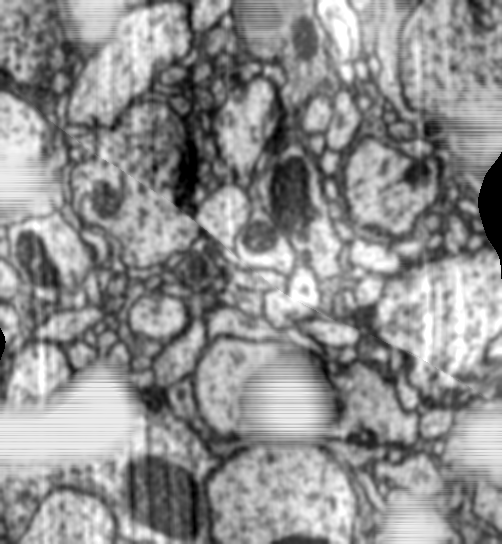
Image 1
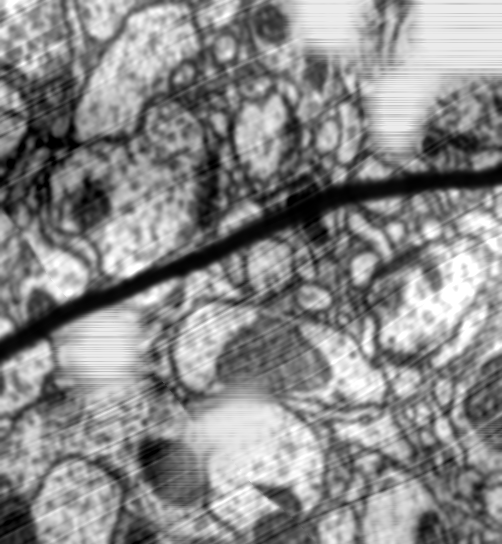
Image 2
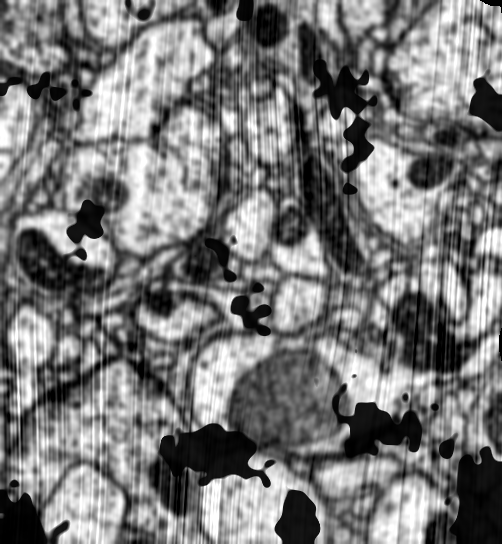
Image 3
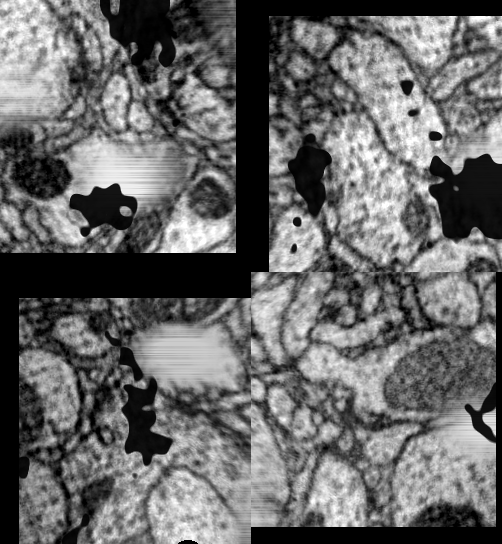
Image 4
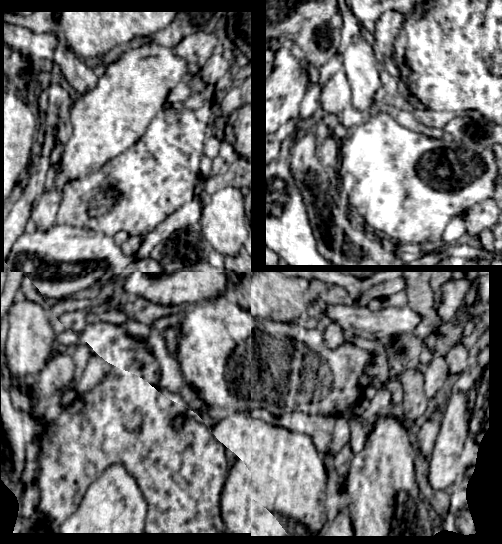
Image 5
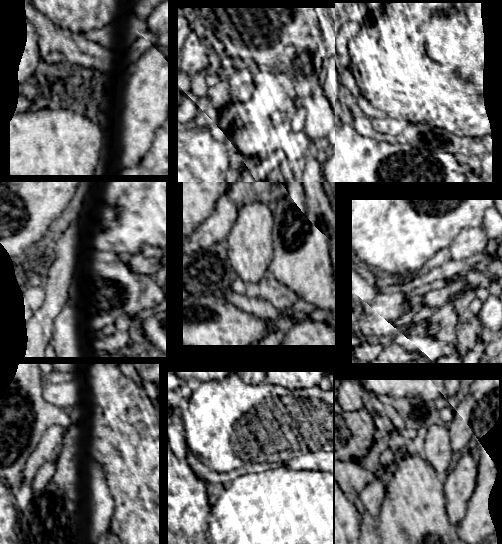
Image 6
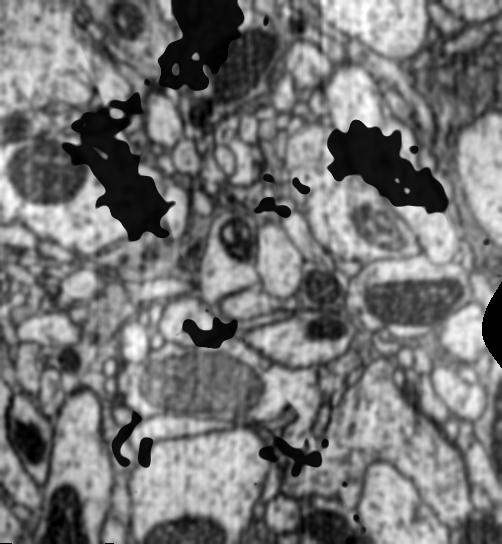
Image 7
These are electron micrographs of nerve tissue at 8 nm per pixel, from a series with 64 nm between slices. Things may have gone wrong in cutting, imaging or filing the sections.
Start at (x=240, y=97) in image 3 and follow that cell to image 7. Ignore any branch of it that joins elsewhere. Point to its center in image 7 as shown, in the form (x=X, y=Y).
(x=266, y=130)

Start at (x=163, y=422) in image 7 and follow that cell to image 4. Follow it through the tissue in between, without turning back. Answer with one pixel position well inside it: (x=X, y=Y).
(x=386, y=444)

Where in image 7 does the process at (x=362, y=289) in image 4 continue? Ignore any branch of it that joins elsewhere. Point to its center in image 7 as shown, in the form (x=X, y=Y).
(x=232, y=244)

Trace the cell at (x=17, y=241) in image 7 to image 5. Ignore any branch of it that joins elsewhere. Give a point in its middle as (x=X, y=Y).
(x=484, y=216)

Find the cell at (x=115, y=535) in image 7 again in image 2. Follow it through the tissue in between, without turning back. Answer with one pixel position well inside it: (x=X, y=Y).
(x=338, y=532)

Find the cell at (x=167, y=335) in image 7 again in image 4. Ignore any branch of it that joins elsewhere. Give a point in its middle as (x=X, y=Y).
(x=453, y=301)

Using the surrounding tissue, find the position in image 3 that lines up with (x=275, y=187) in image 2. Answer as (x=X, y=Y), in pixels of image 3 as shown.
(x=284, y=170)

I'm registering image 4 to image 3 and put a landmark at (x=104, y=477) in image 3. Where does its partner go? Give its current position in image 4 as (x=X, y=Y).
(x=170, y=484)

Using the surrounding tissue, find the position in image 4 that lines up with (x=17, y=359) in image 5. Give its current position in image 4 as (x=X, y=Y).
(x=229, y=373)

